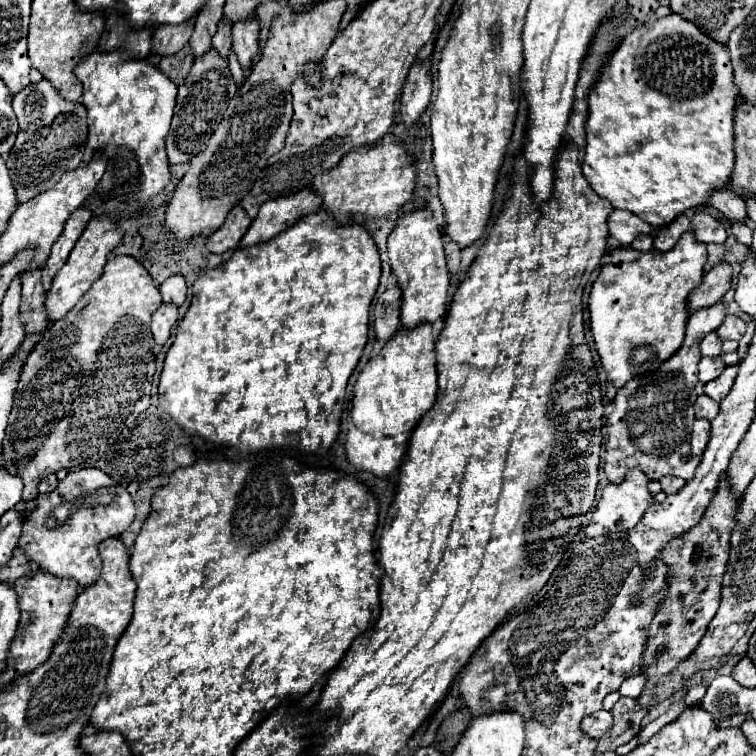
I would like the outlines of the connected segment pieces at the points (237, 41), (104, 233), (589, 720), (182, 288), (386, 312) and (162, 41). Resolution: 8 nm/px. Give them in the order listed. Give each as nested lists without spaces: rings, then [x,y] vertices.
[[[248,19],[244,23],[232,25],[232,51],[238,57],[238,63],[244,71],[250,71],[260,45],[258,45],[258,21]]]
[[[94,217],[88,223],[88,227],[84,229],[84,233],[76,241],[76,245],[74,245],[68,261],[56,273],[56,277],[52,279],[52,287],[46,291],[44,313],[46,313],[48,321],[62,319],[80,301],[80,297],[92,287],[92,283],[96,279],[100,279],[102,267],[104,267],[108,255],[112,253],[112,249],[120,243],[120,239],[122,239],[122,233],[116,229],[116,225],[110,219],[106,219],[106,217]]]
[[[600,709],[592,715],[586,715],[580,723],[580,729],[592,737],[592,739],[598,739],[602,735],[606,735],[610,729],[612,729],[612,713],[606,711],[606,709]]]
[[[172,275],[172,277],[168,277],[160,285],[160,293],[162,293],[164,303],[176,303],[176,305],[182,305],[184,303],[186,289],[188,289],[188,285],[186,285],[184,275]]]
[[[394,277],[388,283],[388,289],[376,299],[374,307],[374,329],[380,343],[388,343],[400,327],[400,287]]]
[[[190,19],[190,23],[182,23],[180,27],[158,27],[152,35],[154,37],[152,53],[158,57],[176,55],[184,45],[188,45],[192,27],[194,27],[194,19]]]

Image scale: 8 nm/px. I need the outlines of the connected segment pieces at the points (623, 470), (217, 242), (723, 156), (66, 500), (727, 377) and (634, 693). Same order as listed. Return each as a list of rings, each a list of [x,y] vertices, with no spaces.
[[[716,303],[694,311],[686,323],[682,347],[664,361],[658,371],[636,377],[618,389],[612,407],[604,415],[608,433],[604,441],[604,471],[612,483],[620,483],[632,467],[644,469],[652,481],[658,481],[662,475],[676,475],[686,481],[692,479],[700,463],[700,457],[690,453],[688,443],[694,423],[694,401],[698,397],[694,385],[698,383],[698,361],[702,357],[700,339],[716,331],[726,315],[728,303]]]
[[[236,205],[230,213],[228,213],[228,219],[224,221],[224,227],[220,227],[220,231],[212,237],[208,237],[206,241],[206,247],[212,251],[212,253],[218,253],[218,255],[224,255],[232,249],[238,247],[240,239],[244,237],[244,233],[248,231],[250,227],[250,217],[246,215],[246,211]]]
[[[676,13],[668,17],[654,19],[652,23],[644,23],[636,27],[630,35],[626,35],[618,47],[608,55],[604,67],[598,73],[596,83],[588,95],[588,119],[586,119],[586,153],[582,161],[582,173],[588,179],[594,193],[612,203],[616,209],[626,209],[644,219],[650,225],[666,225],[682,215],[686,209],[700,207],[708,201],[708,193],[712,189],[720,189],[728,183],[734,171],[734,131],[732,131],[732,117],[734,117],[734,103],[736,103],[736,85],[732,83],[732,65],[728,59],[728,49],[720,47],[720,43],[712,43],[694,23],[682,19]]]
[[[86,467],[70,471],[52,493],[40,493],[36,501],[38,507],[24,517],[18,549],[42,571],[58,579],[74,579],[80,587],[92,585],[102,569],[98,543],[108,537],[118,537],[134,521],[134,503],[128,491],[104,471]]]
[[[726,367],[718,379],[712,379],[704,385],[704,391],[714,401],[722,401],[728,395],[728,391],[732,389],[734,379],[736,379],[736,367]]]
[[[630,675],[630,677],[626,677],[624,681],[622,681],[622,685],[620,685],[620,695],[624,695],[624,697],[638,697],[640,695],[640,691],[642,691],[642,687],[644,687],[644,683],[646,683],[646,679],[644,679],[644,675]]]

